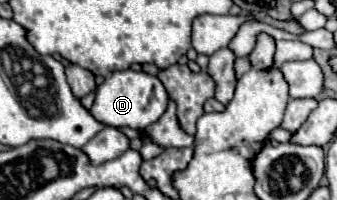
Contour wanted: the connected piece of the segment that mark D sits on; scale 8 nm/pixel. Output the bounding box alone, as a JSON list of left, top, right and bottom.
[91,70,169,140]

